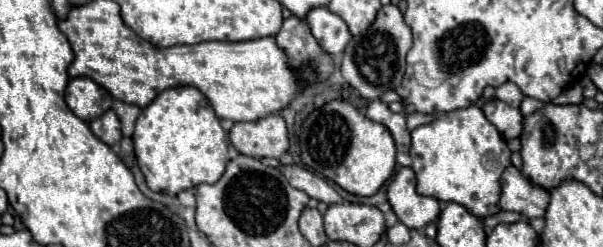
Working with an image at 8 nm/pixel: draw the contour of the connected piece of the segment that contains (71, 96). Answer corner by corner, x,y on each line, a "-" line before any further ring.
72,78
66,86
66,104
78,118
90,122
110,110
112,96
90,78

